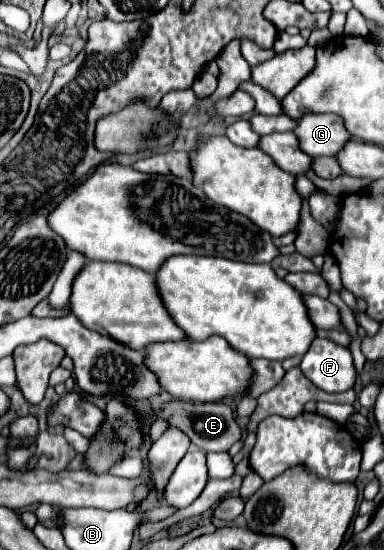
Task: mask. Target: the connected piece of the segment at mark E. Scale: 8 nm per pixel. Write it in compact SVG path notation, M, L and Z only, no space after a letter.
M172 401L172 403L166 403L164 405L164 411L156 415L158 417L166 417L170 421L172 427L178 427L182 429L194 445L198 445L202 451L206 453L218 453L218 451L228 451L236 441L242 439L242 429L240 425L234 421L234 413L232 413L232 407L222 403L222 401L216 401L216 403L180 403L180 401Z

